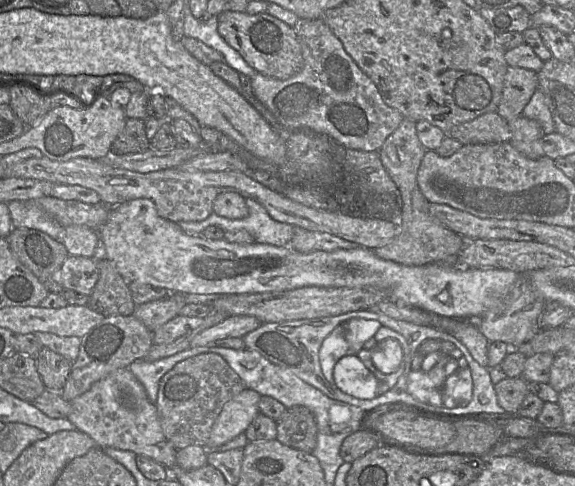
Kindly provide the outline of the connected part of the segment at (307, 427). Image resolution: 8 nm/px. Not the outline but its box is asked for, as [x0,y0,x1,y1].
[276,406,317,454]

